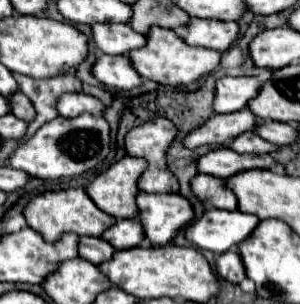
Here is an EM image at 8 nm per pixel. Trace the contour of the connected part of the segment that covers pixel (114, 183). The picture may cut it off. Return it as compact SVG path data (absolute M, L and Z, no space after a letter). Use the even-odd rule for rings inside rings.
M125 156L107 172L99 174L87 186L87 192L91 200L109 216L115 216L117 220L137 218L137 180L145 168L147 160Z

